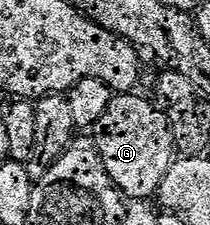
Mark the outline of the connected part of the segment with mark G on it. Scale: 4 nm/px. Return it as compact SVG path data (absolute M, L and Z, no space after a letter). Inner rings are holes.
M111 95L108 110L104 110L104 114L96 121L92 129L92 135L94 135L92 144L98 149L98 156L102 159L104 170L108 174L108 178L112 178L114 187L122 191L122 195L127 201L150 200L157 197L160 182L164 182L164 174L168 174L170 165L176 159L174 135L165 112L153 99L145 100L144 97L138 95Z

